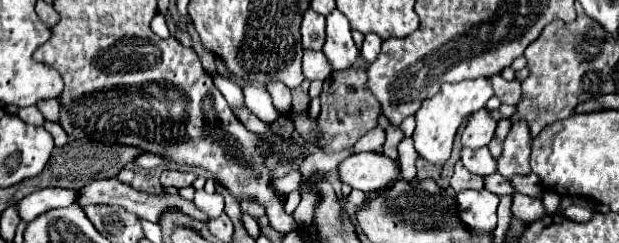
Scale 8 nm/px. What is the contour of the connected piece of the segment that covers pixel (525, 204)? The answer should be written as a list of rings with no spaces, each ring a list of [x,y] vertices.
[[[514,194],[512,214],[522,222],[534,222],[534,220],[540,220],[542,216],[546,216],[546,210],[538,198]]]

